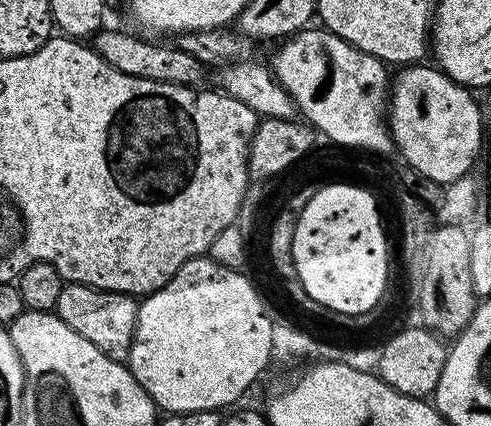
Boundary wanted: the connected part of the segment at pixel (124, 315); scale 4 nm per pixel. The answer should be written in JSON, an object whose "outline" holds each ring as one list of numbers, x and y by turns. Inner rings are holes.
{"outline":[[65,283,62,294,58,294,58,302,54,309,56,316,70,326,70,330,82,334,86,342,98,346,102,354,124,362,130,354,130,346,134,342,134,330,138,322,140,309,137,297,127,292,111,292,105,288,91,288,88,284]]}

